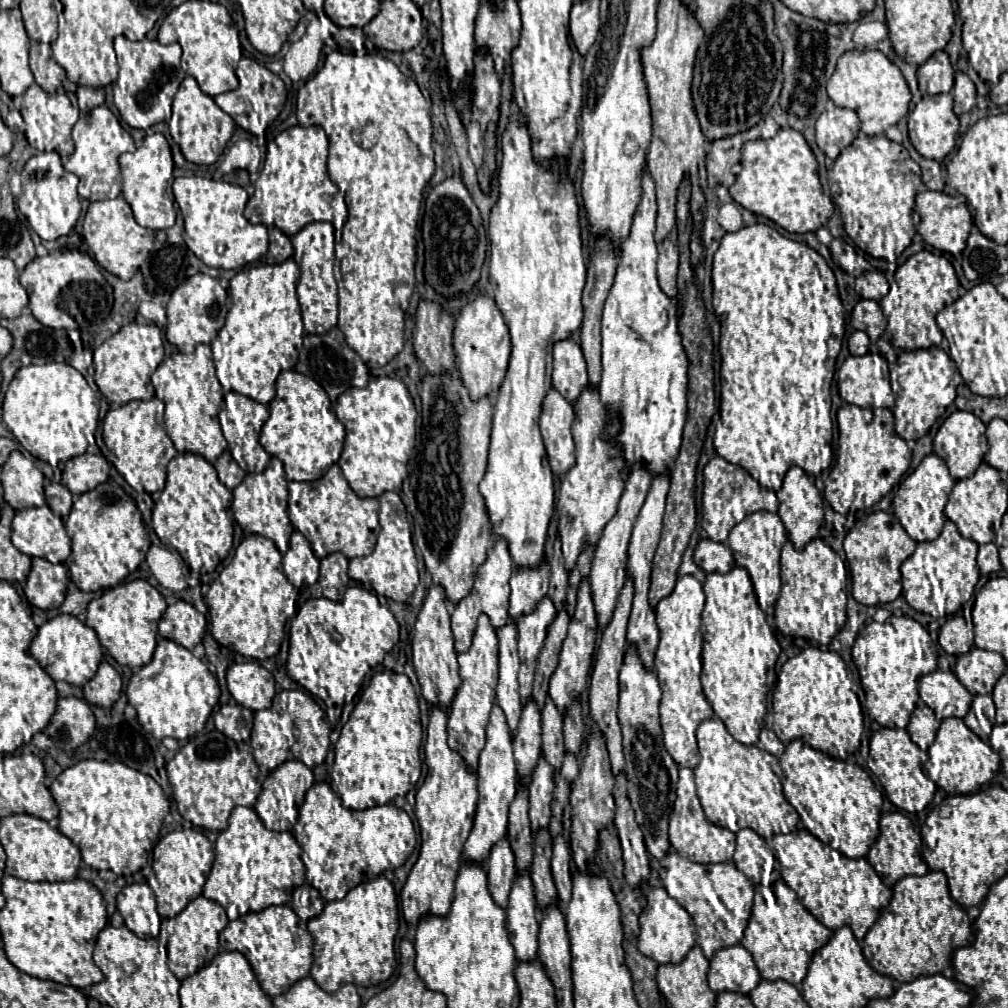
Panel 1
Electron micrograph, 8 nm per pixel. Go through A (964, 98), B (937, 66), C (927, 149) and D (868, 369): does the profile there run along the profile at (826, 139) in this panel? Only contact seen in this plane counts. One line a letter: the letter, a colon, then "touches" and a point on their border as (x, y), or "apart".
A: apart
B: apart
C: apart
D: apart

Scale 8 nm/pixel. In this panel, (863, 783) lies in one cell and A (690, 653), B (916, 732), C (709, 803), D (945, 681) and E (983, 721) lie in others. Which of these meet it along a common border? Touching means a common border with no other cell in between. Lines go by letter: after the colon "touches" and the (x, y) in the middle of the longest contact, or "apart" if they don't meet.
A: apart
B: apart
C: touches (789, 801)
D: apart
E: apart

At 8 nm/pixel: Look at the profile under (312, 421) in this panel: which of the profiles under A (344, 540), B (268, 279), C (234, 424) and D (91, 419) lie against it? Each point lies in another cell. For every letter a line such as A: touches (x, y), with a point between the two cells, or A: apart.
A: touches (316, 479)
B: touches (275, 382)
C: touches (261, 430)
D: apart

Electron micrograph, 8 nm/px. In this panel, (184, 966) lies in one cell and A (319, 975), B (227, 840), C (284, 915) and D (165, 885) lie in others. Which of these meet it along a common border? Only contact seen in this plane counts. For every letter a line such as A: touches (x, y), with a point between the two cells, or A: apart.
A: apart
B: touches (218, 904)
C: touches (219, 935)
D: touches (182, 909)

